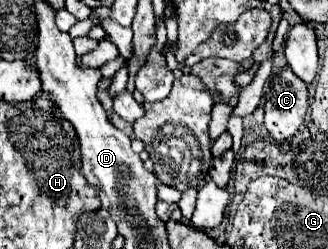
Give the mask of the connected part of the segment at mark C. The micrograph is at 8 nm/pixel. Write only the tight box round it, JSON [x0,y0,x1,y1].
[265,69,307,141]

